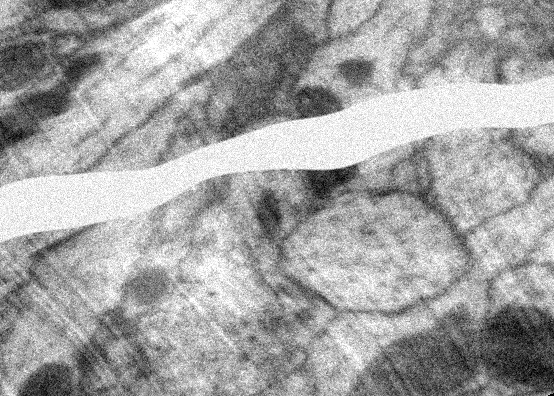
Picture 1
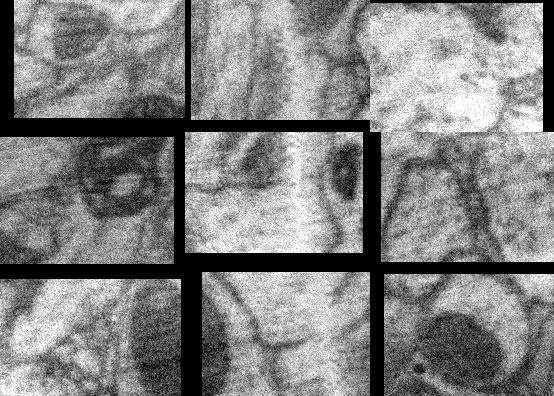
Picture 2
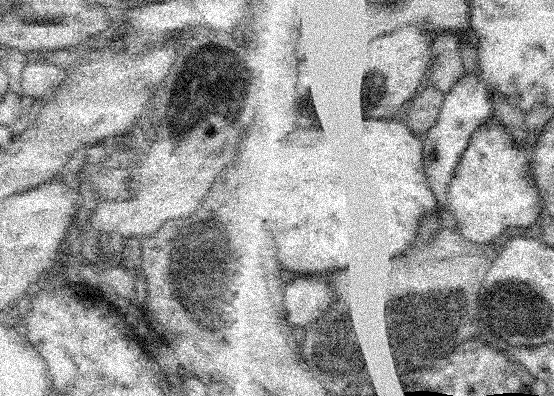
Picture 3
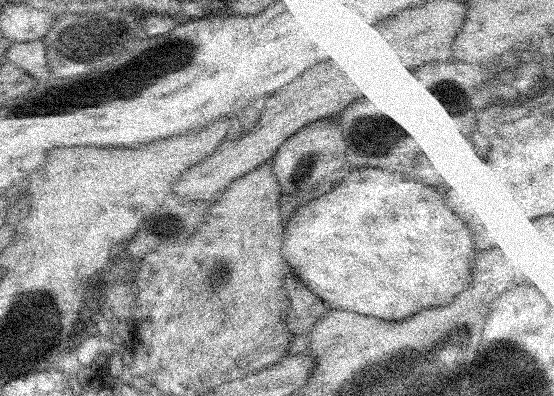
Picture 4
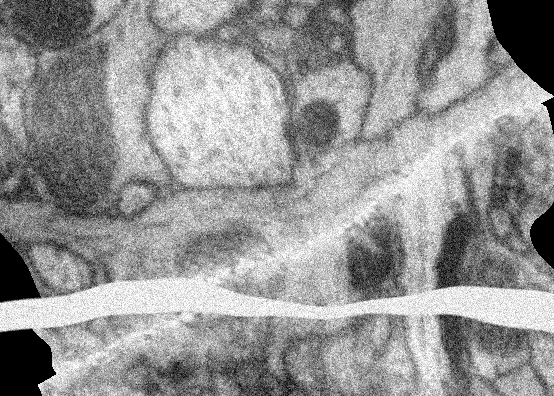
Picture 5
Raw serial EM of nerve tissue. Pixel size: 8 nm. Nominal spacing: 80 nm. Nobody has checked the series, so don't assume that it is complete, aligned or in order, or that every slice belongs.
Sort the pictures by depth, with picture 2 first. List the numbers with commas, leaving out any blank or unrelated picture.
2, 3, 5, 4, 1

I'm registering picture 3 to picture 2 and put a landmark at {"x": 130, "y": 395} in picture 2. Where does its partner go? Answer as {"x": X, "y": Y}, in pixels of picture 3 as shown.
{"x": 165, "y": 322}

